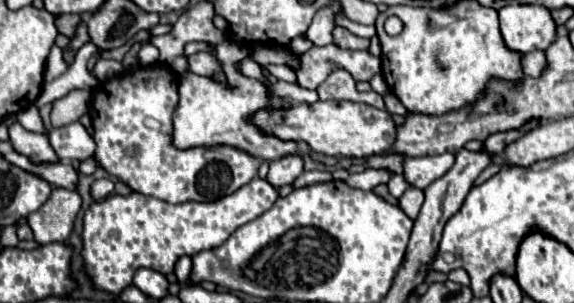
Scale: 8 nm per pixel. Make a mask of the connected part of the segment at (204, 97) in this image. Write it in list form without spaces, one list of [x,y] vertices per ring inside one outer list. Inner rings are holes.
[[[226,39],[224,43],[220,43],[218,57],[224,63],[226,81],[214,81],[210,77],[194,75],[190,71],[180,77],[180,89],[178,89],[180,105],[174,113],[174,135],[172,135],[174,145],[178,149],[188,149],[196,145],[224,143],[238,147],[260,161],[272,161],[290,153],[300,153],[294,141],[282,141],[280,137],[270,137],[262,133],[254,125],[254,121],[250,121],[250,117],[254,117],[258,109],[290,109],[292,101],[272,95],[270,85],[234,71],[234,41]],[[224,47],[228,49],[228,53],[222,51]]]

